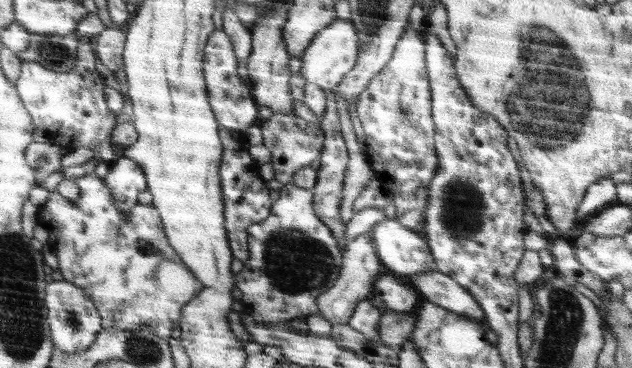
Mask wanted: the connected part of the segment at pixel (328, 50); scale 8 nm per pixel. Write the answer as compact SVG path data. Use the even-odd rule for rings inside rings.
M336 19L316 35L300 58L302 77L306 82L319 85L323 90L333 90L345 79L345 75L357 65L360 43L358 31L350 20Z

